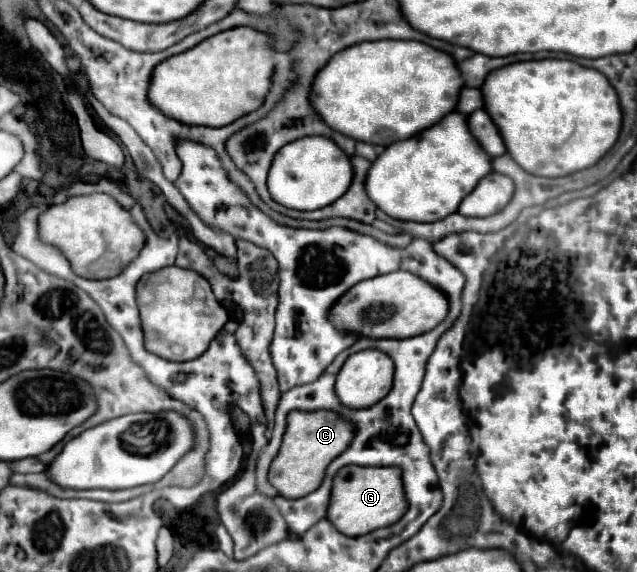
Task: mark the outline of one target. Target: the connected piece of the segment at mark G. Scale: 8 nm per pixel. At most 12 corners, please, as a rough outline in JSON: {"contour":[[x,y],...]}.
{"contour":[[344,466],[326,518],[344,536],[406,510],[398,468]]}

